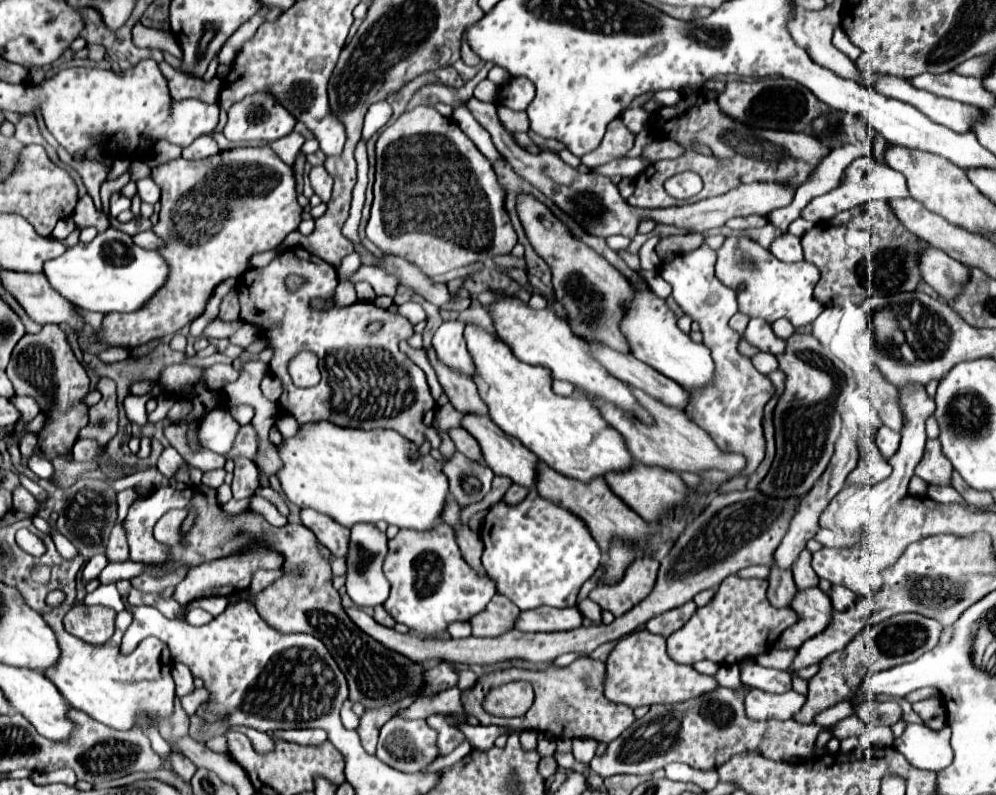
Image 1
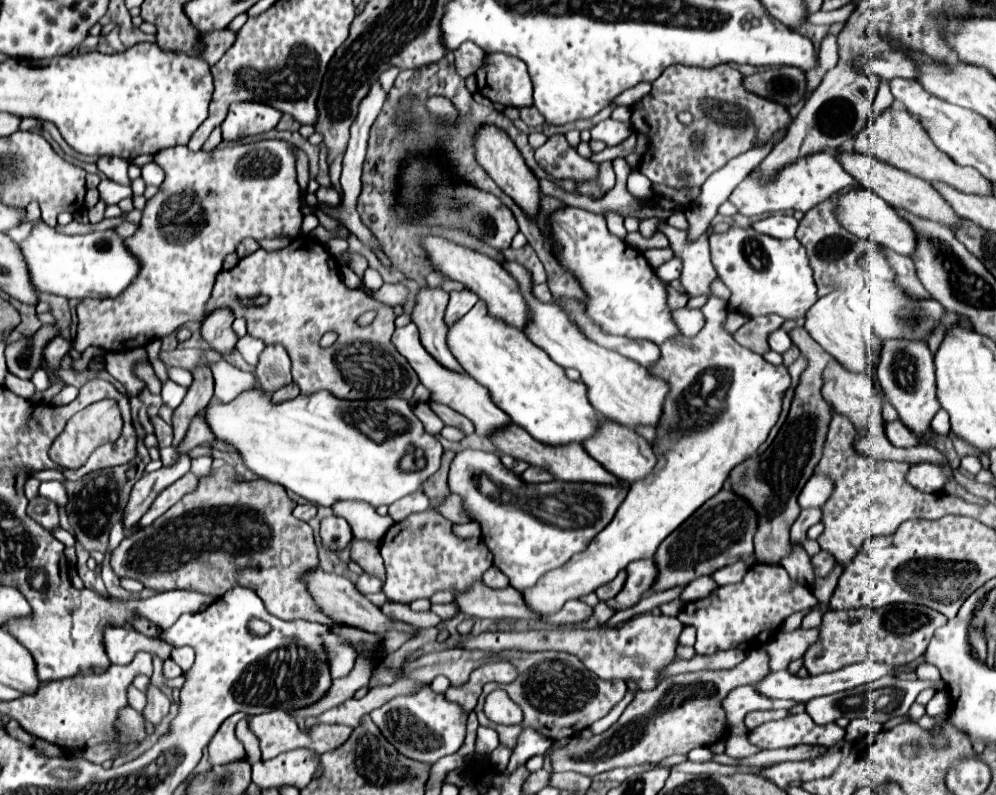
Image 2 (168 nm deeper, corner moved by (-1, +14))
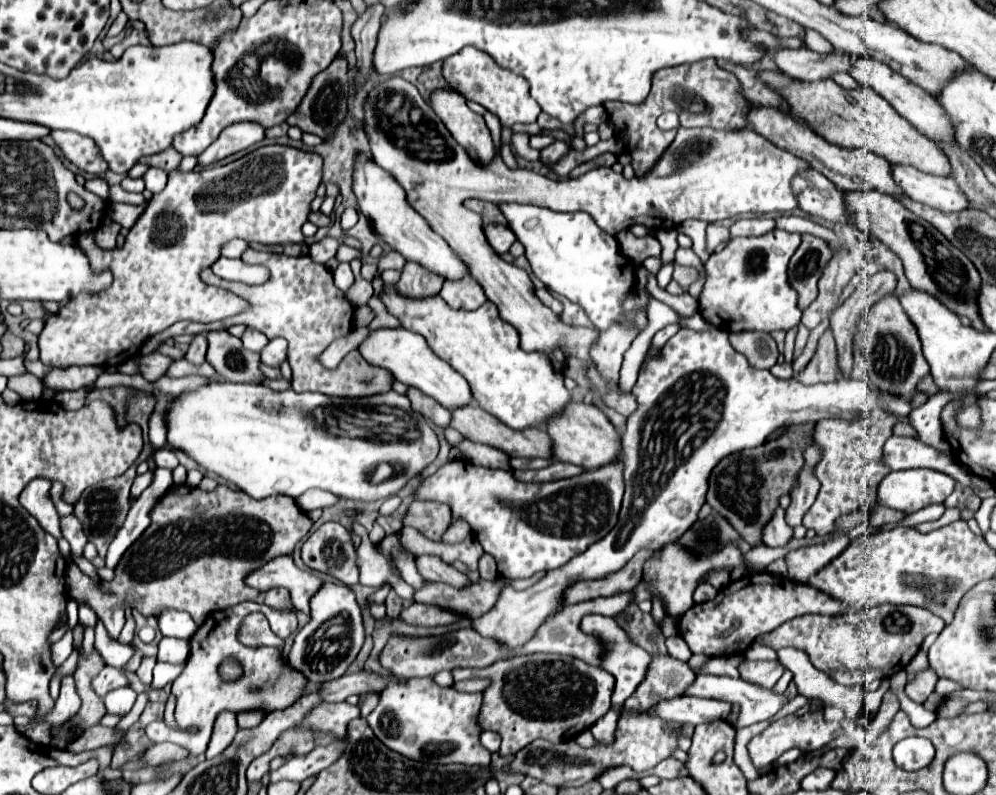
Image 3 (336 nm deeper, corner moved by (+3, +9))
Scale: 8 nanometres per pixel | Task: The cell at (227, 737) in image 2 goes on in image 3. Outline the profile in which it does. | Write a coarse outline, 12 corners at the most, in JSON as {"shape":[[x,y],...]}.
{"shape":[[220,713],[208,743],[206,759],[214,759],[234,741],[234,713]]}

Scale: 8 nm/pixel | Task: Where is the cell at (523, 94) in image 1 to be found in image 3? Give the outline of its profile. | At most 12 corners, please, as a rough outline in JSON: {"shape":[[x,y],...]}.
{"shape":[[476,47],[444,59],[446,81],[504,127],[540,115],[522,75]]}

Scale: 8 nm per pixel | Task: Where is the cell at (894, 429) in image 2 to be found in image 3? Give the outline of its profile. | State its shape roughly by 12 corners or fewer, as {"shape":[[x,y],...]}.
{"shape":[[892,435],[884,463],[892,471],[928,467],[972,487],[968,469],[918,437]]}

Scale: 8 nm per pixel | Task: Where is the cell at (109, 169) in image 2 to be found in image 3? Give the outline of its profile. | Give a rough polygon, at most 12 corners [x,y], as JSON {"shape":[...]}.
{"shape":[[50,131],[64,157],[90,175],[108,171],[96,157],[92,139],[68,131]]}

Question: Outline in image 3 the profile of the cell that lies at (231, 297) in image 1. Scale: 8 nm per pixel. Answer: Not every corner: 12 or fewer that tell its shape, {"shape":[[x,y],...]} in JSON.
{"shape":[[210,331],[206,361],[228,381],[258,383],[260,357]]}

